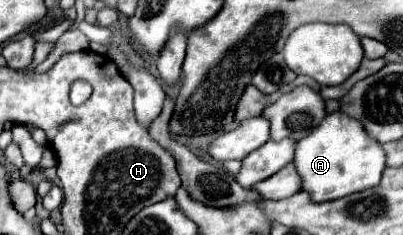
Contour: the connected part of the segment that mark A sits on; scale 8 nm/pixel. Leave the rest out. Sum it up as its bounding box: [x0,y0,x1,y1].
[295,112,385,202]

